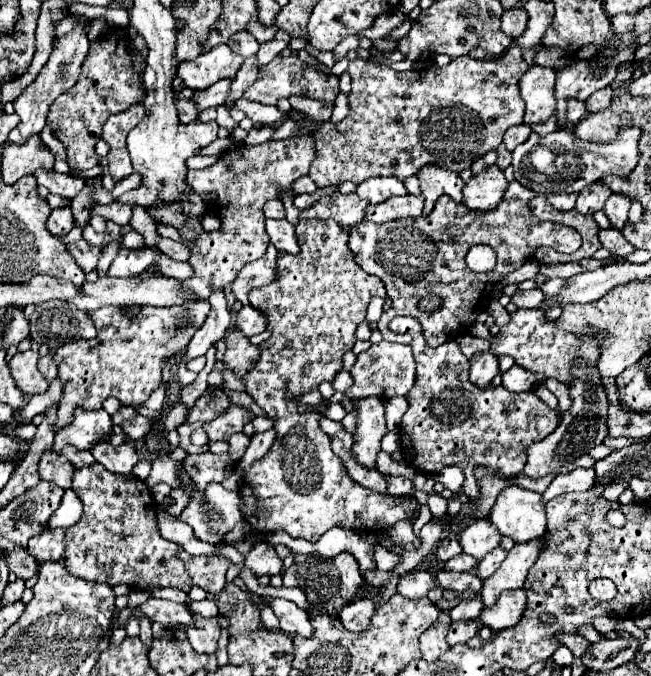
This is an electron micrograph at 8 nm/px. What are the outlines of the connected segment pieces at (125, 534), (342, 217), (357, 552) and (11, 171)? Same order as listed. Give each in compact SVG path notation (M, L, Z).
M101 464L79 468L73 476L73 490L83 502L83 516L77 524L65 530L65 566L73 576L79 576L89 582L107 582L109 586L127 584L135 590L145 588L179 588L189 594L193 586L203 588L205 592L221 592L227 580L225 574L231 566L231 560L225 556L191 556L181 546L165 540L155 522L157 504L143 480L137 480L133 474L113 474Z
M331 194L323 196L317 204L303 210L299 218L333 218L343 228L351 228L365 218L365 208L369 200L361 200L357 194Z
M335 527L328 530L317 542L312 543L300 538L291 538L284 530L276 530L267 533L265 541L273 546L283 544L295 554L318 553L325 558L331 558L347 550L359 562L363 580L365 580L367 570L375 570L373 554L375 554L377 538L373 536L373 532Z
M31 136L25 144L5 144L1 154L1 168L3 168L3 182L15 184L19 178L33 174L37 168L51 170L55 156L51 150L41 142L41 136Z

